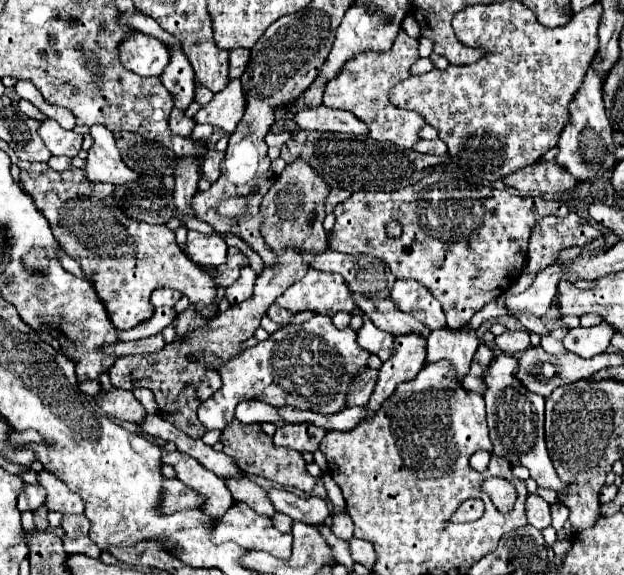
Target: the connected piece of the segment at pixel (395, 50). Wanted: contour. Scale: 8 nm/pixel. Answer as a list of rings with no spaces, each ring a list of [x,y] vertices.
[[[403,29],[399,31],[391,51],[387,53],[361,53],[355,57],[355,61],[349,61],[347,67],[343,67],[343,73],[335,77],[335,81],[327,83],[323,93],[323,105],[335,107],[335,109],[347,109],[351,111],[359,121],[363,121],[369,129],[369,137],[377,141],[391,141],[399,147],[411,149],[421,139],[419,131],[423,125],[427,125],[425,117],[399,109],[389,101],[389,91],[403,79],[411,77],[411,65],[419,59],[417,53],[417,39],[411,39]]]

